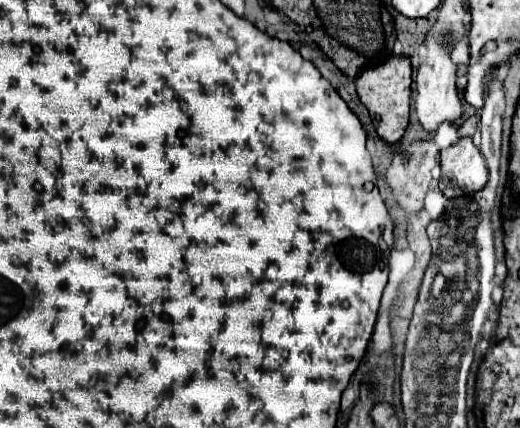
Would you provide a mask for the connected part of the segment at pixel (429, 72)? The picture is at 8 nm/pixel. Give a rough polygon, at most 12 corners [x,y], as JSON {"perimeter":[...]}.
{"perimeter":[[441,39],[425,41],[415,109],[435,135],[461,117],[455,65]]}

